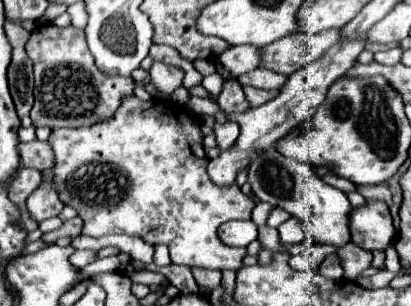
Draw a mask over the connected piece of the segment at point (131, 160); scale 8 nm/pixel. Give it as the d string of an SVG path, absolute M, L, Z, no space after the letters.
M127 97L123 101L123 105L119 107L119 111L115 113L115 117L91 125L91 127L79 127L79 129L53 129L51 137L49 137L49 145L55 151L55 159L57 165L53 169L55 175L55 187L59 189L61 201L65 205L71 205L79 211L79 217L83 217L85 225L83 225L83 235L91 235L91 237L101 237L101 235L109 235L109 233L127 233L127 235L135 235L141 237L145 243L151 245L159 245L165 243L171 251L171 261L177 265L185 265L185 267L203 267L203 269L215 269L215 271L239 271L243 267L243 257L245 257L245 249L243 247L229 247L223 245L223 241L217 237L217 229L221 223L229 221L247 221L251 219L255 201L251 197L247 197L237 185L227 185L227 187L219 187L215 185L209 175L207 175L207 155L203 149L203 135L199 131L199 123L195 123L195 117L187 111L187 107L177 105L173 101L161 101L161 99L151 99L151 101L141 101L139 97Z

